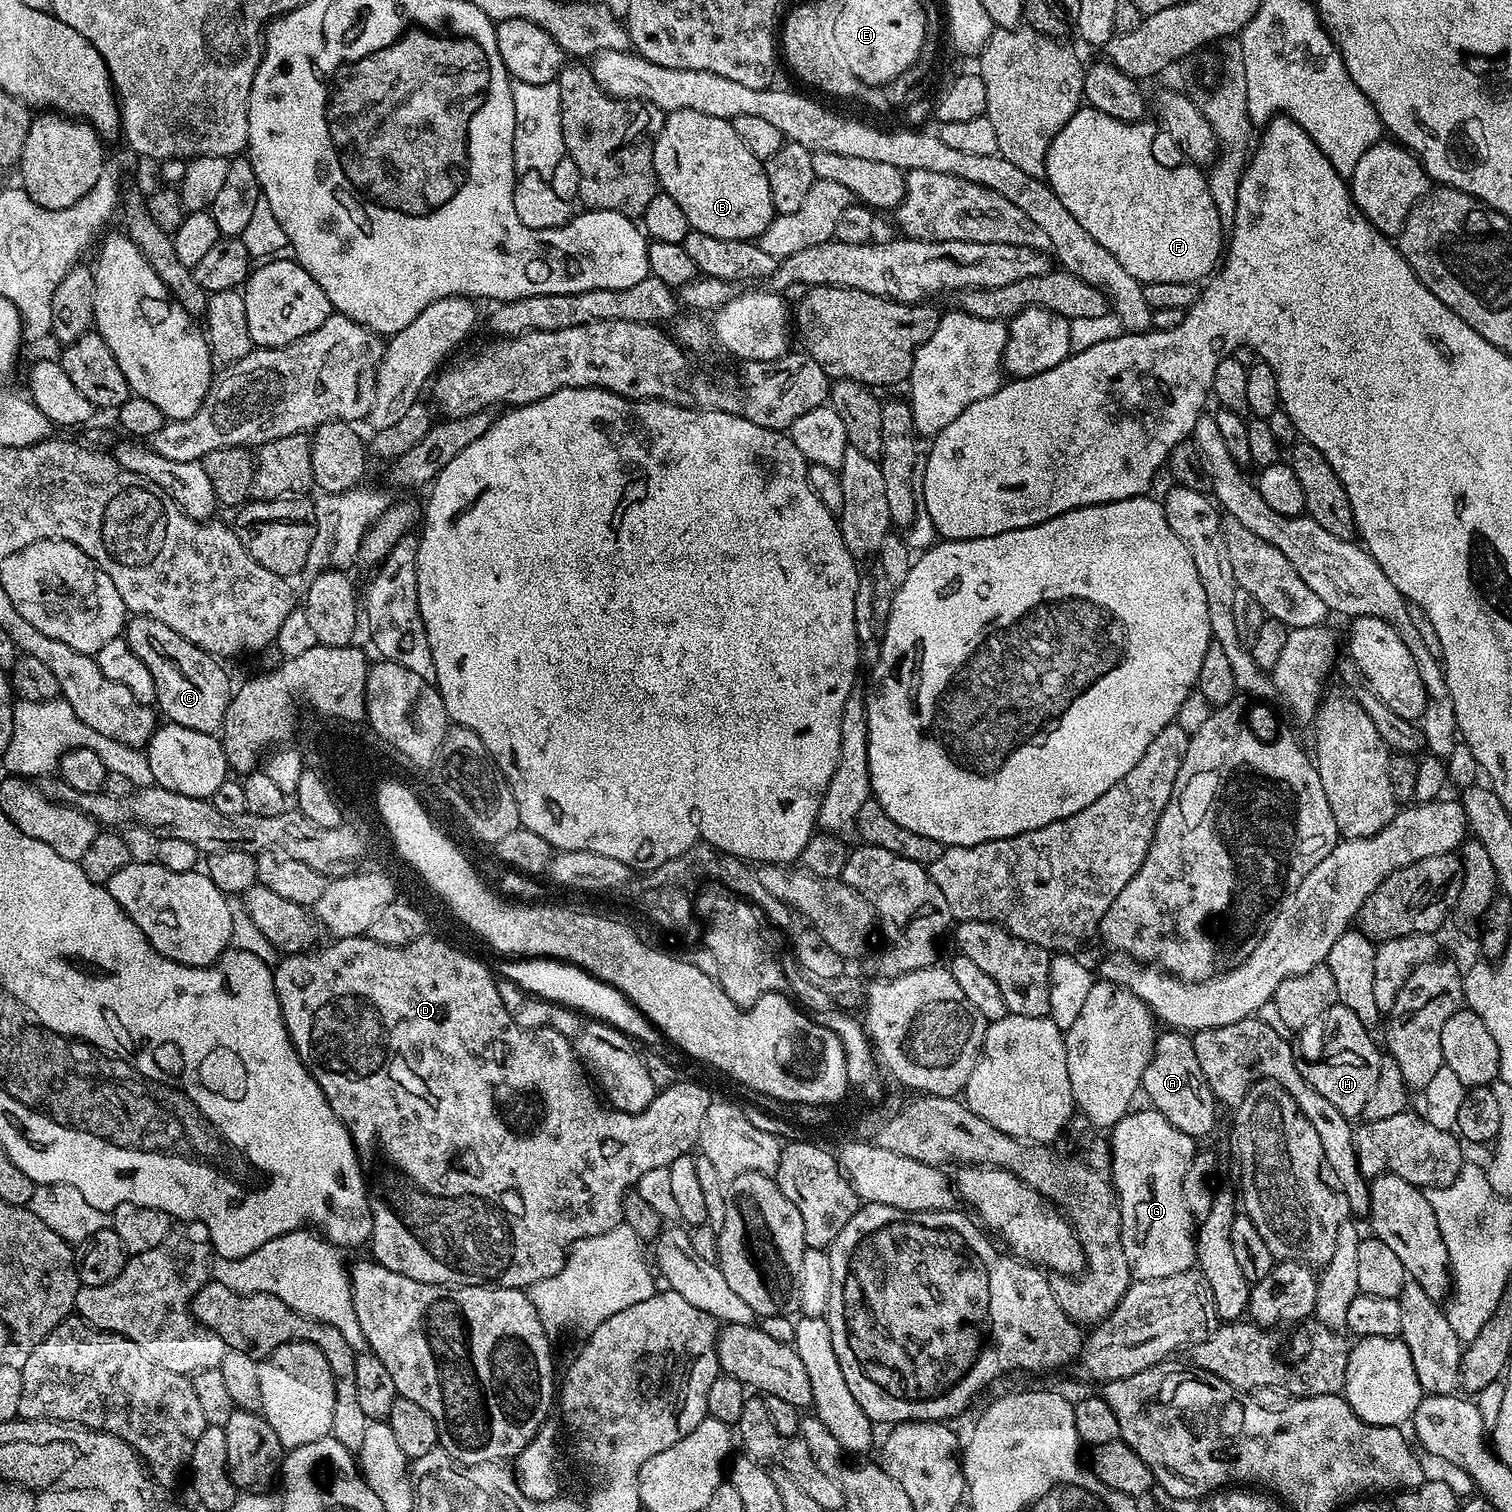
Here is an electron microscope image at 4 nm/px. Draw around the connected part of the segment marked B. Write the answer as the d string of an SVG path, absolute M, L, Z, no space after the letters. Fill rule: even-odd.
M698 110L667 113L662 130L654 142L654 170L659 191L678 202L682 214L686 214L689 229L710 234L710 238L755 241L768 229L773 216L777 215L770 198L770 182L766 178L764 161L750 154L730 120L710 118L710 114L698 114Z

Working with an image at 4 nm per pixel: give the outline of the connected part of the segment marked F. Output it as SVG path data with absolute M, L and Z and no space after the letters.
M1081 106L1072 115L1070 122L1066 122L1066 126L1062 126L1062 130L1050 146L1048 157L1044 163L1046 183L1052 187L1054 194L1058 194L1058 198L1062 198L1062 206L1066 206L1066 210L1070 210L1070 214L1074 214L1074 218L1078 222L1082 222L1082 230L1086 230L1086 234L1090 234L1090 238L1094 238L1094 242L1098 242L1098 246L1106 246L1106 250L1110 250L1110 254L1114 254L1114 258L1118 258L1122 270L1126 270L1141 284L1203 281L1213 275L1214 269L1221 263L1222 253L1226 248L1226 229L1220 221L1218 206L1214 206L1214 198L1210 198L1207 175L1197 165L1191 162L1183 162L1184 164L1178 165L1177 168L1167 168L1166 165L1159 164L1156 161L1156 156L1152 153L1151 132L1152 128L1148 125L1148 122L1127 124L1118 118L1110 118L1110 114L1102 114L1093 108Z

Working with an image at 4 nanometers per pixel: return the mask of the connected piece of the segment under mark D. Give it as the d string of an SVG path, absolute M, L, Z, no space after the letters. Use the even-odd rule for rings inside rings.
M366 934L333 939L328 943L332 944L281 955L274 965L272 981L284 1025L298 1058L314 1082L318 1082L322 1094L326 1094L326 1102L330 1102L334 1114L346 1126L361 1161L376 1171L380 1192L373 1191L370 1196L370 1256L375 1263L386 1266L386 1270L406 1274L406 1278L414 1278L414 1282L427 1284L527 1290L542 1282L542 1278L558 1274L558 1270L564 1268L568 1249L573 1244L617 1228L622 1223L624 1195L637 1187L644 1174L655 1168L669 1168L674 1158L689 1155L699 1145L702 1118L706 1118L706 1110L714 1103L702 1085L677 1082L659 1089L646 1110L619 1112L602 1102L569 1037L558 1034L553 1028L523 1028L506 1014L506 1006L502 1006L502 998L498 998L498 980L493 969L475 960L470 953L439 940L435 934L418 938L405 948L374 942ZM400 1176L408 1180L412 1192L400 1192Z

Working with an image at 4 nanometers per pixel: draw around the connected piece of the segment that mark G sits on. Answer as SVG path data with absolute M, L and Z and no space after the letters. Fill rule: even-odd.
M1144 1106L1141 1112L1129 1111L1110 1129L1110 1147L1112 1183L1116 1189L1116 1203L1120 1205L1120 1241L1133 1277L1157 1280L1189 1271L1196 1262L1196 1237L1192 1215L1182 1198L1182 1178L1186 1178L1190 1158L1198 1151L1197 1141L1190 1134L1182 1134L1178 1126L1170 1126L1155 1108Z

